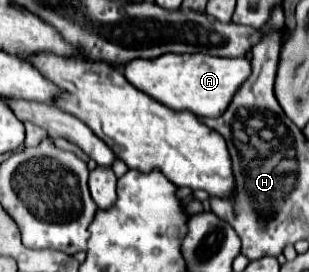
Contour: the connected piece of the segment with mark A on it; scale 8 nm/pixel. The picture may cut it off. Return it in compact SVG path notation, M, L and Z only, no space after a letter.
M167 53L161 55L159 59L133 59L131 63L125 65L123 75L131 85L143 89L147 95L151 95L153 99L161 101L163 105L175 111L189 109L199 117L219 117L225 113L239 87L251 77L251 61L247 57L213 57L207 53L183 53L183 55Z

